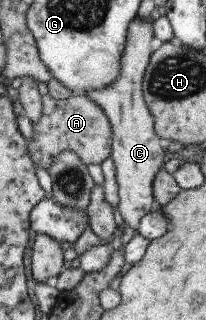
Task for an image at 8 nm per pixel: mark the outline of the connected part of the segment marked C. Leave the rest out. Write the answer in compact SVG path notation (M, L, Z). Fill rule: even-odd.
M148 18L131 20L128 26L125 48L120 60L118 77L109 85L100 89L93 89L84 94L97 106L103 109L112 128L112 151L116 166L116 181L118 186L119 204L116 214L120 226L127 226L138 230L141 219L153 208L155 197L153 181L156 174L165 164L166 148L161 146L162 138L154 129L154 114L149 110L143 96L143 79L153 54L153 24Z

